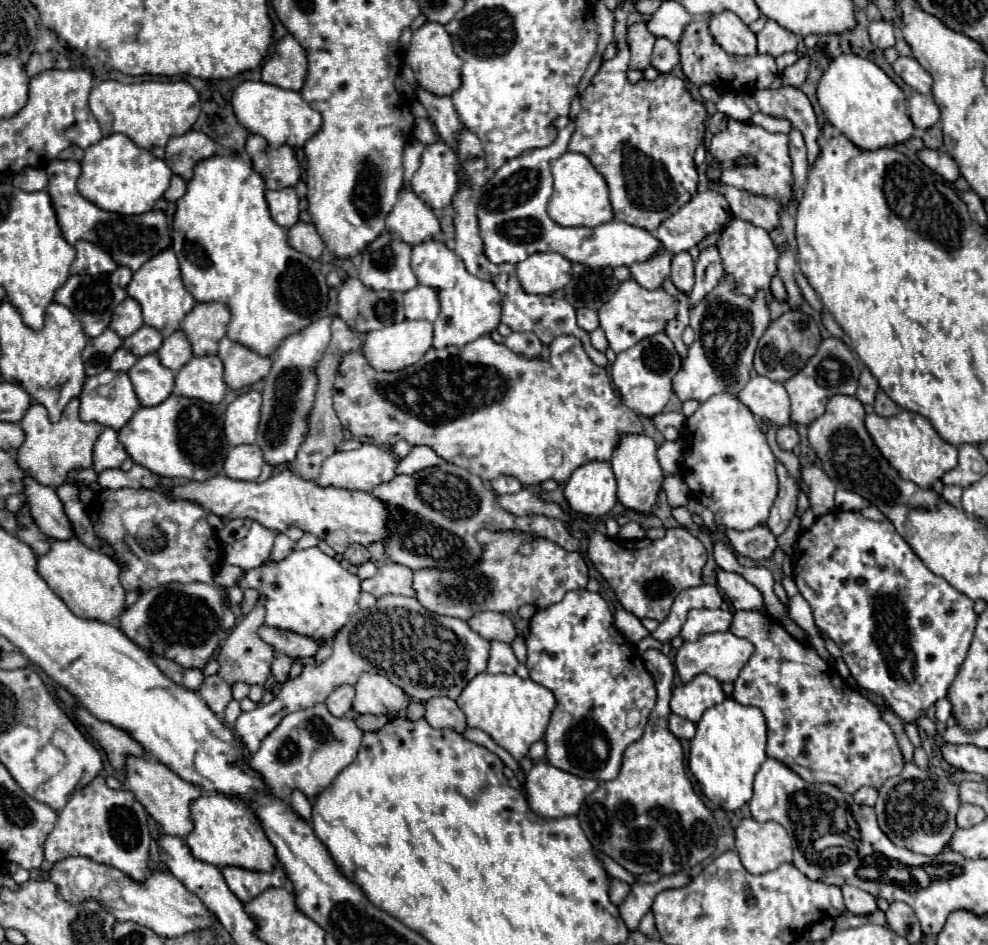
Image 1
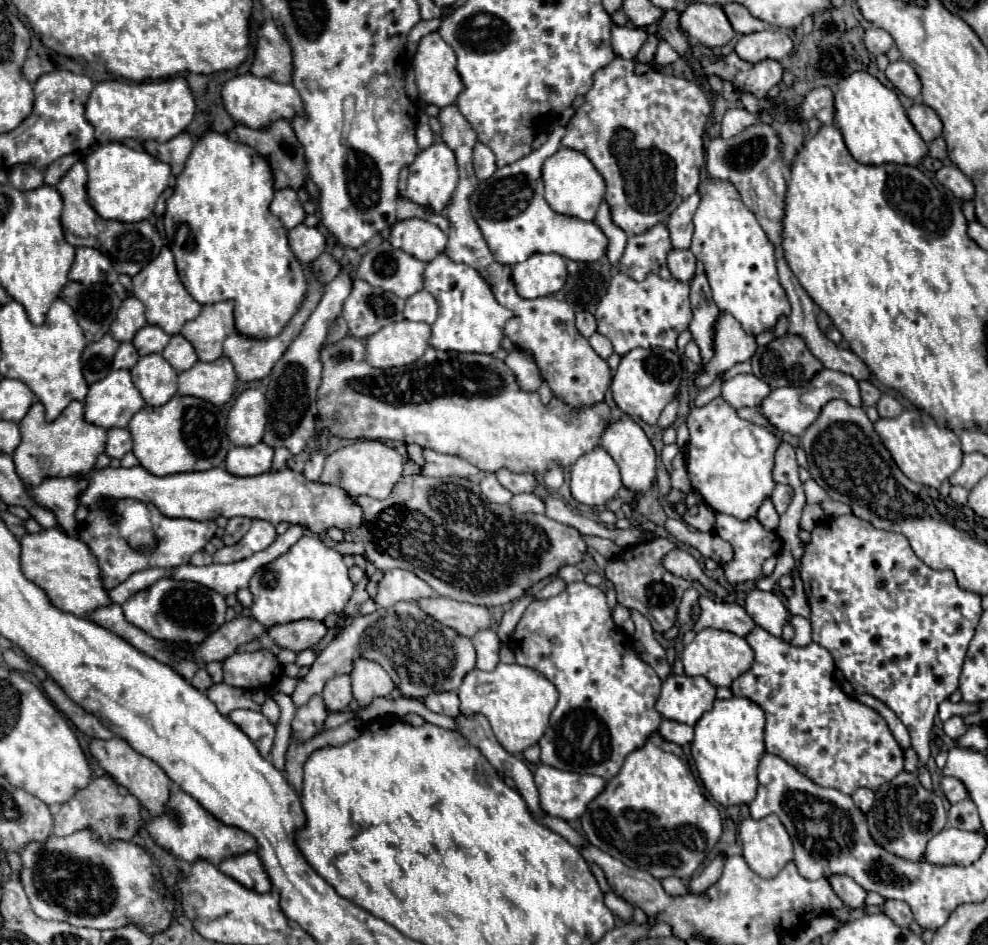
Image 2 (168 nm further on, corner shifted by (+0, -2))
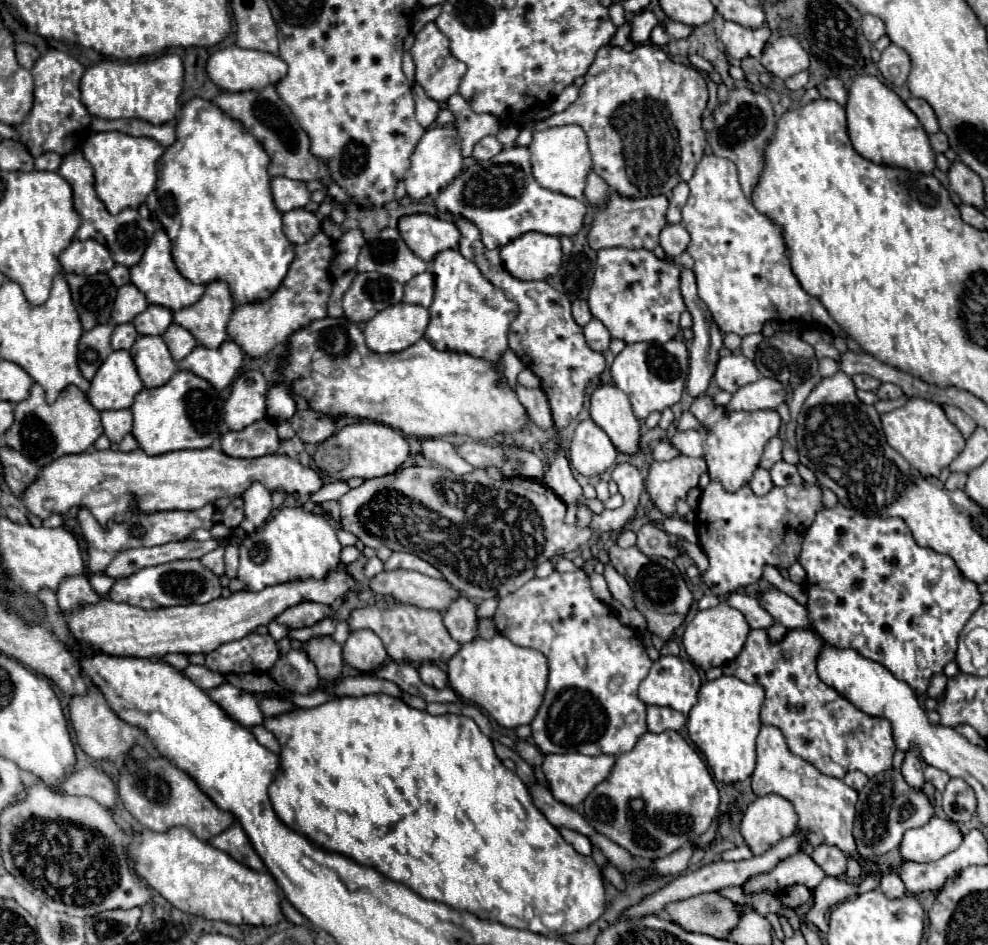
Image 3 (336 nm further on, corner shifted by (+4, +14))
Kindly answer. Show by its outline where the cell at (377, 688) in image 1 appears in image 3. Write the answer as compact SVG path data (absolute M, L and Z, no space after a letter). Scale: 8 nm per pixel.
M372 630L350 632L342 650L346 664L358 672L372 672L378 668L378 664L384 664L388 660L382 640Z

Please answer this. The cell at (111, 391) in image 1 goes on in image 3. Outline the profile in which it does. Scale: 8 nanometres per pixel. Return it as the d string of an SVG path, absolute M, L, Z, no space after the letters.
M112 352L90 382L88 400L96 410L130 408L134 396L144 388L130 352Z

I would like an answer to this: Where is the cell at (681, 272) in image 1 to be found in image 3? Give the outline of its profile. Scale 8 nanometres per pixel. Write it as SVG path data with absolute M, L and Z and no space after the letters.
M668 224L660 234L660 246L670 258L678 258L682 252L686 252L688 244L690 244L690 234L680 224Z

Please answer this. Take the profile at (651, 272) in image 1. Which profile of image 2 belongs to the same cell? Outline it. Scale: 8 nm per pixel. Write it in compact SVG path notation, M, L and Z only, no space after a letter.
M666 222L648 228L642 234L628 236L626 250L618 262L618 270L634 280L644 280L650 272L658 272L666 264L666 256L672 250L670 232Z

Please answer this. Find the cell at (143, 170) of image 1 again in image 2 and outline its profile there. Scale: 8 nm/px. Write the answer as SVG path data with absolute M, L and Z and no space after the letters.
M120 142L98 146L86 160L88 200L92 208L106 220L142 222L154 212L158 196L168 188L170 166L146 152L132 150Z

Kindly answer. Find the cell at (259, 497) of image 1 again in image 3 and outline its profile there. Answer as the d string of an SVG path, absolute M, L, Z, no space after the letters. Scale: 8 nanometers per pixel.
M136 448L132 452L116 452L116 450L86 450L82 454L62 456L54 460L52 464L44 466L38 480L24 492L20 498L24 508L36 514L40 520L48 518L50 514L64 514L72 506L86 506L92 510L100 526L106 526L110 520L124 522L132 514L128 512L128 504L136 502L142 512L158 512L158 510L198 510L208 502L214 502L218 498L238 498L246 488L250 488L252 482L264 484L270 492L282 490L286 494L300 494L308 496L312 492L318 492L324 482L318 476L316 470L302 466L298 460L282 454L270 454L260 456L254 460L242 460L242 458L230 458L220 450L204 448L204 450L180 450L180 452L166 452L160 456L148 456L144 450Z

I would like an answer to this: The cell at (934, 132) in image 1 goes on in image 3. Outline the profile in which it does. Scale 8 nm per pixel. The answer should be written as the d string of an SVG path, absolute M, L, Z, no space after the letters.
M944 132L930 134L930 144L932 144L934 152L946 152L948 150L948 136Z

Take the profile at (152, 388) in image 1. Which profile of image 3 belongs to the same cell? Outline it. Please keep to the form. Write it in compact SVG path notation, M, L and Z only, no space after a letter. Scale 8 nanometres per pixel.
M140 336L134 342L134 348L130 348L130 354L146 388L166 384L176 372L176 362L162 336Z

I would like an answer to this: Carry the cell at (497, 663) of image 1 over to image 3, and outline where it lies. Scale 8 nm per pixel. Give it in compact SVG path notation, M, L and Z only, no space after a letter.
M458 598L444 614L444 624L448 632L452 634L454 640L460 644L466 644L470 640L476 640L478 634L478 614L476 614L476 604L468 598Z

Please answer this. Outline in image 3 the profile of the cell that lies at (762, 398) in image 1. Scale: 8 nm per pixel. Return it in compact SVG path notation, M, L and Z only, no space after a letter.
M740 352L720 356L714 372L714 380L720 386L720 390L726 390L730 394L734 394L738 388L750 382L756 382L758 378L760 378L760 372L756 370L754 362Z

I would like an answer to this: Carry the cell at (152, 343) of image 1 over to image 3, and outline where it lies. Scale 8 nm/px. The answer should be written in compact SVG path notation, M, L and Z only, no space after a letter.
M148 306L146 312L138 314L132 324L138 328L138 334L152 336L152 334L164 334L164 330L172 324L172 312L162 306Z

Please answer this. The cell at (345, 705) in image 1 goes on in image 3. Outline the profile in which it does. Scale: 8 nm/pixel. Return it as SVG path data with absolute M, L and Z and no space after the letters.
M330 636L308 640L304 644L304 650L308 652L308 658L316 664L318 676L324 682L336 682L342 676L342 646L336 644Z

